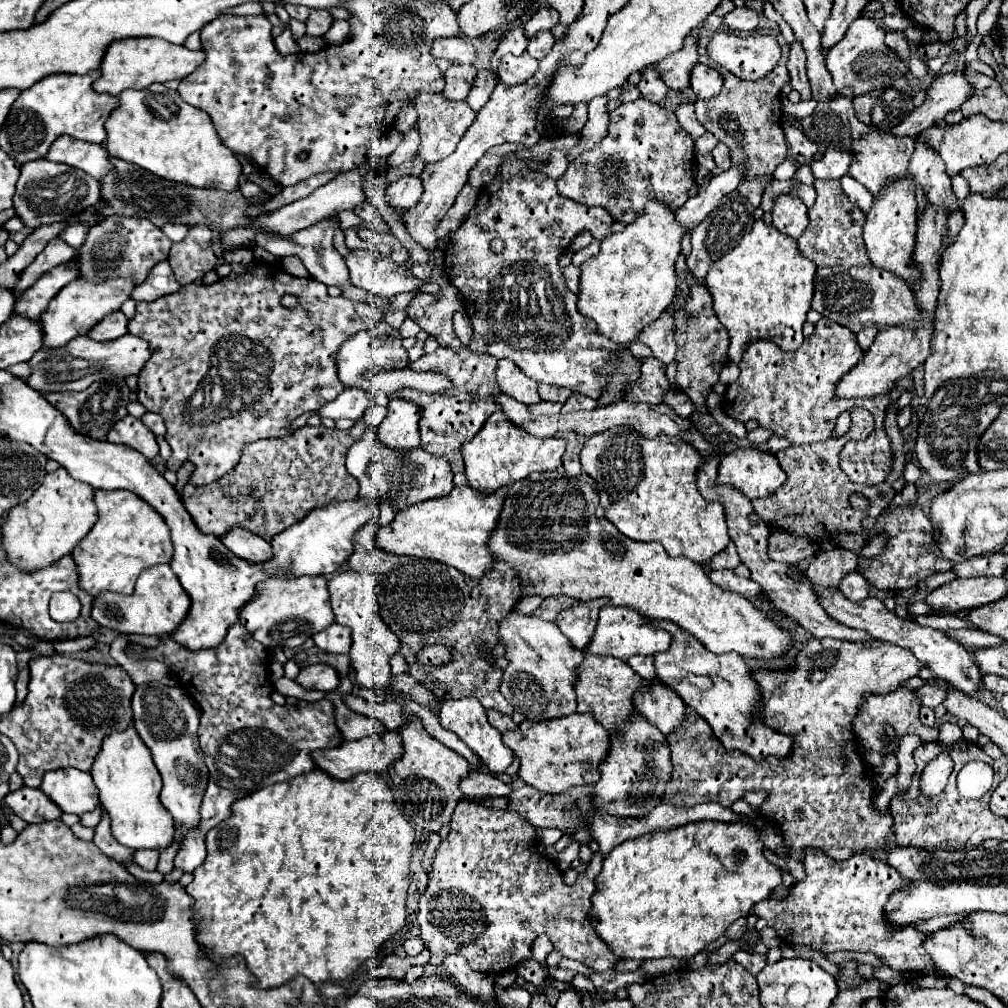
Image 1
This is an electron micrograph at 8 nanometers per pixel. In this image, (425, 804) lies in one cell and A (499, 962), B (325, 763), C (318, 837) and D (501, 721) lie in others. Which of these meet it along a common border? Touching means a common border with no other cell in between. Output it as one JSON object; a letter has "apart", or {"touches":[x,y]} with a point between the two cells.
{"A":{"touches":[455,807]},"B":{"touches":[401,753]},"C":{"touches":[391,790]},"D":"apart"}

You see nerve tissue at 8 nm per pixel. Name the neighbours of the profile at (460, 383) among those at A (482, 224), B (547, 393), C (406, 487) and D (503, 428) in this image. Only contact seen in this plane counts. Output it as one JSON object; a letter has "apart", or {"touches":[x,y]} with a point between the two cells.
{"A":{"touches":[483,352]},"B":"apart","C":{"touches":[438,455]},"D":{"touches":[472,438]}}

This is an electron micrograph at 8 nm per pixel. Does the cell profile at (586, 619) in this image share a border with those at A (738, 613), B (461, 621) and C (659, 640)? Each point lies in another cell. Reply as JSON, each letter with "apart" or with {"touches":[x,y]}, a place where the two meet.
{"A":{"touches":[595,598]},"B":"apart","C":{"touches":[596,624]}}

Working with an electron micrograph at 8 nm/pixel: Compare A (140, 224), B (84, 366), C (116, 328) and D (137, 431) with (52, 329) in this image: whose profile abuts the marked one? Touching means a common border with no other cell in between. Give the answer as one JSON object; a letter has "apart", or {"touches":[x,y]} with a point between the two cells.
{"A":{"touches":[107,279]},"B":{"touches":[67,343]},"C":{"touches":[101,320]},"D":"apart"}

